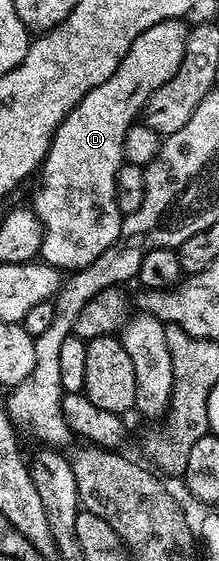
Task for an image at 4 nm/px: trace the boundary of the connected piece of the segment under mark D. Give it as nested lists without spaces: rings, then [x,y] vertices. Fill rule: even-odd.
[[[170,18],[161,24],[153,24],[153,28],[145,28],[145,32],[141,32],[141,36],[133,40],[129,52],[125,52],[113,76],[109,76],[105,84],[97,84],[97,88],[87,93],[55,129],[55,135],[51,137],[51,147],[47,149],[47,157],[41,167],[43,183],[35,194],[33,209],[43,225],[42,261],[56,270],[74,272],[85,268],[93,264],[93,260],[97,260],[97,256],[101,256],[105,248],[109,248],[119,239],[125,216],[119,211],[115,199],[115,174],[125,162],[123,137],[131,126],[136,125],[149,96],[153,96],[153,92],[157,92],[161,84],[169,81],[177,68],[181,68],[189,33],[188,23],[185,23],[186,21]]]

